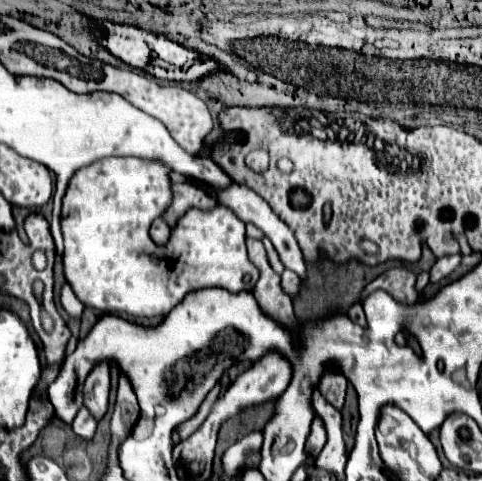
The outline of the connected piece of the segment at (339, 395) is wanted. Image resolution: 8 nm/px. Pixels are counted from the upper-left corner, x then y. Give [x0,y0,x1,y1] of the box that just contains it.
[319,367,347,409]

